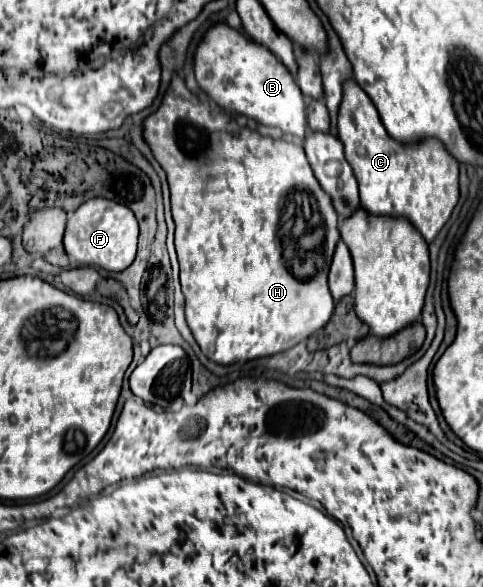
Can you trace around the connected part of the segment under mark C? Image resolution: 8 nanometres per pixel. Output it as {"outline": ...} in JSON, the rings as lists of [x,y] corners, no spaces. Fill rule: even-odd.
{"outline":[[[348,79],[342,85],[342,103],[338,109],[338,139],[344,145],[344,157],[358,181],[360,203],[374,215],[408,217],[410,223],[432,241],[448,221],[458,203],[458,161],[438,139],[422,139],[404,147],[388,135],[370,97]]]}

